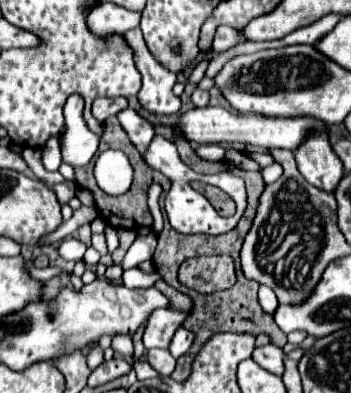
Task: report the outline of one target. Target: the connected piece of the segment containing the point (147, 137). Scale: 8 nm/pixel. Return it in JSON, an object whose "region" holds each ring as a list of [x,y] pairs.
{"region":[[[126,108],[122,112],[118,112],[118,120],[122,124],[122,128],[126,130],[130,142],[138,148],[138,152],[144,156],[148,144],[152,142],[154,138],[154,130],[152,130],[152,124],[146,122],[144,118],[140,118],[132,108]]]}

